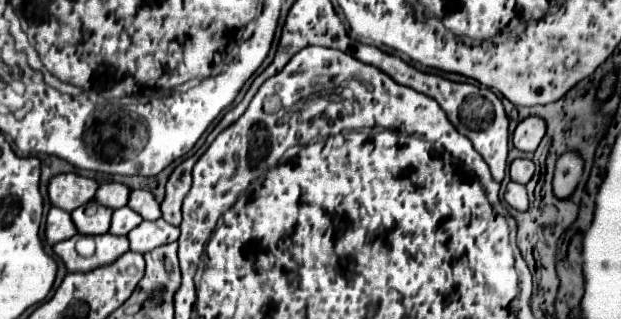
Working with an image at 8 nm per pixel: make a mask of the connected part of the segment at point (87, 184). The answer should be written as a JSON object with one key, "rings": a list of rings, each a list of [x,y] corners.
{"rings":[[[59,174],[49,182],[51,204],[67,212],[79,208],[81,204],[93,200],[99,184],[91,178],[79,174]]]}

